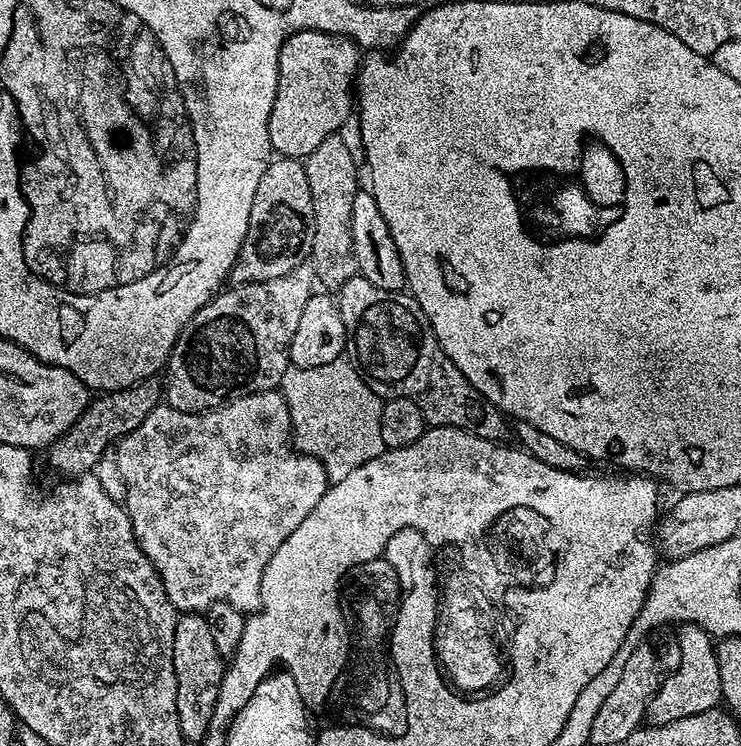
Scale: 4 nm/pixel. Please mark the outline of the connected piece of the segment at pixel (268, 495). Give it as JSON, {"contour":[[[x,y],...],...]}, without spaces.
{"contour":[[[280,390],[238,396],[225,402],[220,408],[212,408],[208,412],[183,412],[167,406],[155,408],[146,417],[146,422],[138,426],[138,430],[126,434],[115,445],[114,459],[124,483],[122,503],[128,509],[134,538],[146,554],[146,558],[150,558],[154,570],[162,578],[162,586],[170,602],[180,614],[207,613],[208,608],[214,602],[230,602],[230,606],[234,606],[239,612],[245,614],[257,611],[260,608],[260,587],[262,586],[262,574],[266,570],[266,562],[270,562],[270,558],[274,558],[274,550],[278,550],[278,546],[282,546],[282,542],[286,542],[286,538],[290,538],[290,534],[298,530],[306,514],[310,514],[310,510],[314,510],[314,506],[322,502],[322,494],[326,494],[330,483],[322,462],[318,462],[316,456],[307,456],[304,452],[296,451],[292,443],[290,410],[286,406],[284,393]]]}

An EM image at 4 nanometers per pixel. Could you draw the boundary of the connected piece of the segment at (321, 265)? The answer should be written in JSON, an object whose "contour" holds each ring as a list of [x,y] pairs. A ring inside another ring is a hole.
{"contour":[[[337,134],[326,138],[318,150],[314,150],[304,160],[306,179],[310,182],[310,198],[314,198],[314,238],[312,239],[312,255],[310,263],[317,281],[320,280],[328,290],[338,290],[350,277],[357,275],[356,255],[352,245],[352,211],[354,198],[358,191],[356,185],[356,160],[348,149],[348,144],[343,140],[343,135]]]}

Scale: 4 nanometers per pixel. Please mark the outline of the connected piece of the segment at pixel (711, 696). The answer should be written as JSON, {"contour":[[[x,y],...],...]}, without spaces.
{"contour":[[[680,624],[678,637],[681,646],[681,664],[676,672],[665,677],[653,700],[649,702],[647,719],[652,724],[669,724],[690,714],[702,714],[721,703],[718,658],[713,637],[697,624]]]}

